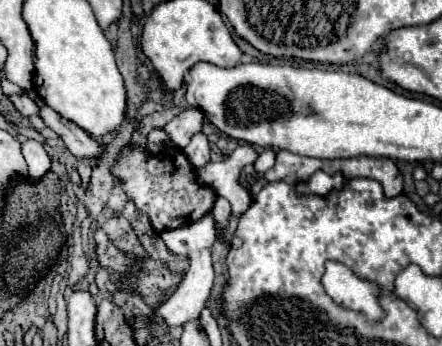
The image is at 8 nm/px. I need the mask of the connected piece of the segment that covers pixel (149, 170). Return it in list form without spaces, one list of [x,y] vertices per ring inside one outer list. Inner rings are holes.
[[[130,144],[130,147],[122,151],[122,159],[114,167],[114,175],[122,179],[124,191],[136,203],[136,207],[150,217],[150,223],[156,231],[168,231],[182,225],[190,225],[204,217],[216,201],[216,195],[210,187],[202,187],[196,183],[192,165],[188,163],[186,155],[175,148],[168,147],[152,155],[146,149]]]

